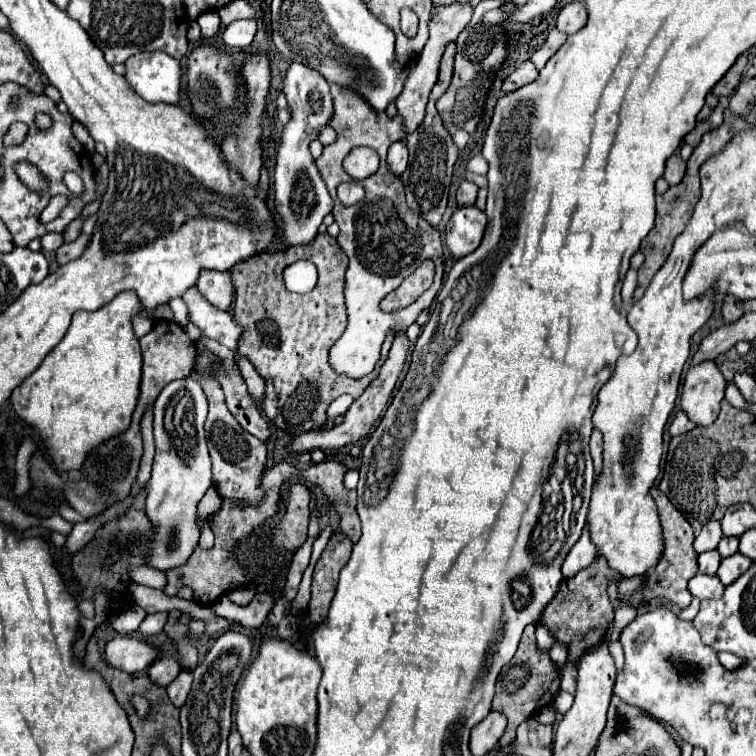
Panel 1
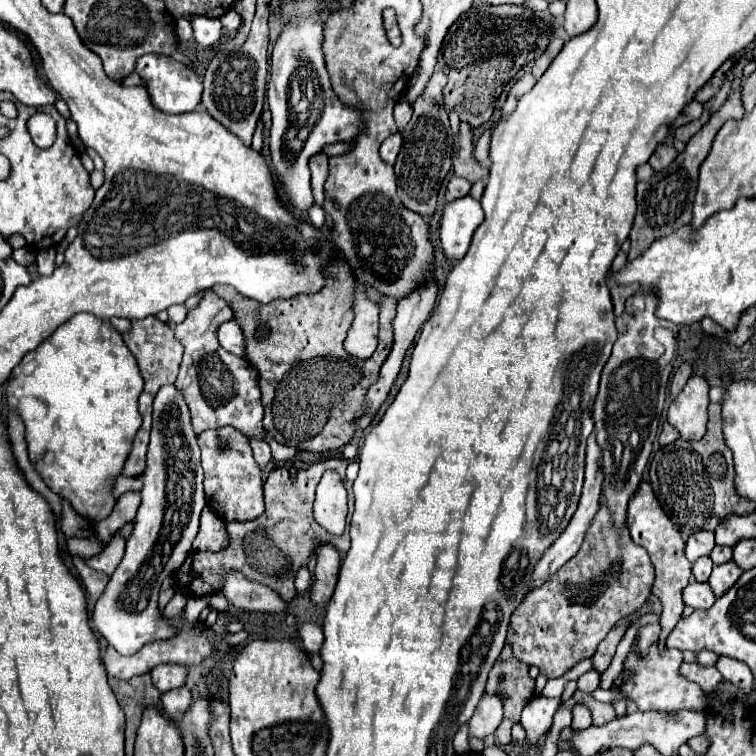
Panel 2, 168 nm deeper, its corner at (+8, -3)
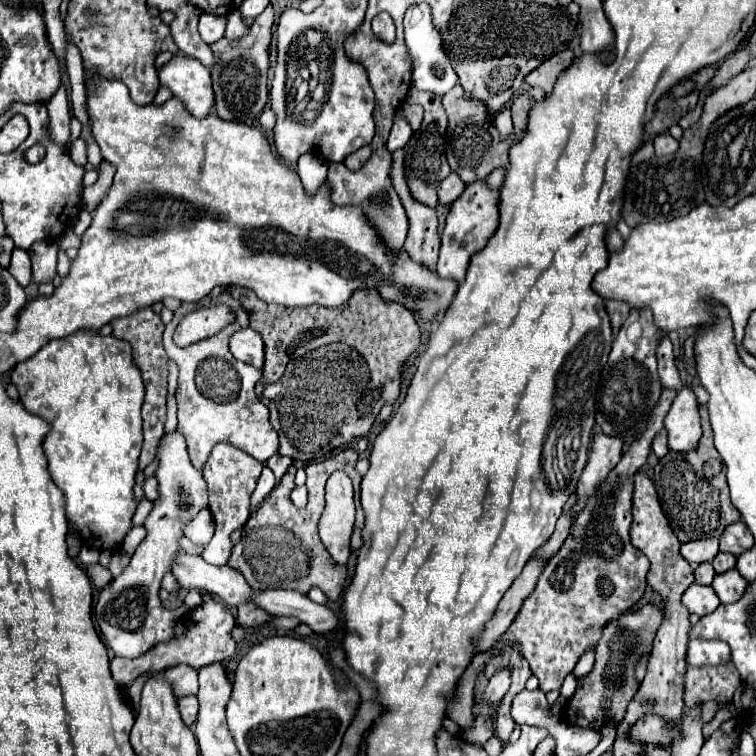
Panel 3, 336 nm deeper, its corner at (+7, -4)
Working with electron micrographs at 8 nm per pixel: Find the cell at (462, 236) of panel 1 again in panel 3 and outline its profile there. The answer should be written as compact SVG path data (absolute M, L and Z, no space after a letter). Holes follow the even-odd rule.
M483 180L467 184L463 194L451 204L451 210L447 214L447 224L441 234L437 272L443 278L453 278L457 282L463 282L471 256L483 250L491 234L495 234L497 226L499 226L499 190L491 190Z

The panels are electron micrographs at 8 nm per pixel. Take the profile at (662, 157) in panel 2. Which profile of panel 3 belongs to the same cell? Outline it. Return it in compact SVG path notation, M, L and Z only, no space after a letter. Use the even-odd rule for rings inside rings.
M659 134L655 140L655 154L663 156L663 154L673 154L679 148L679 142L671 136L671 134Z

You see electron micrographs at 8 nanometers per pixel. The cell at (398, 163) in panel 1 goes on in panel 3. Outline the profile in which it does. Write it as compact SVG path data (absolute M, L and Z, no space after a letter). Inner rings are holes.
M399 108L397 114L395 114L395 122L393 122L393 128L391 128L391 134L389 134L389 140L387 140L387 148L389 148L389 152L395 152L395 150L403 148L403 146L409 142L411 134L413 134L413 130L411 130L409 122L405 120L403 110Z

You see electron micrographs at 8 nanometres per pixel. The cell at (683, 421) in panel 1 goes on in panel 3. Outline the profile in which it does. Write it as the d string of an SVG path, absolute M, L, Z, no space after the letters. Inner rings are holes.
M661 430L653 438L653 452L657 458L663 458L667 454L667 432Z

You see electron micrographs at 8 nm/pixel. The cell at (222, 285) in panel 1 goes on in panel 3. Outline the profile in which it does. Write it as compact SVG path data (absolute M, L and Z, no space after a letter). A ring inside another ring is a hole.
M223 292L215 298L203 298L201 302L187 302L187 304L183 302L179 306L179 310L175 310L173 320L167 324L167 328L163 332L165 352L179 366L179 386L177 386L179 426L177 426L177 430L181 430L181 434L185 434L189 458L193 460L193 466L199 472L203 472L205 458L209 458L209 454L217 442L229 442L233 446L239 446L239 450L245 450L249 456L253 456L259 462L267 462L279 450L277 432L269 424L269 410L255 396L255 384L261 378L261 370L255 366L249 366L245 362L239 362L229 352L231 334L235 334L237 330L243 330L247 326L249 326L249 316L247 316L245 308L241 306L241 302L237 302L229 292ZM221 302L229 304L235 310L237 318L233 324L223 328L219 334L215 334L207 340L189 344L185 348L179 348L173 342L175 326L179 324L179 320L185 314L189 314L191 310L203 308L207 304L221 304ZM191 420L203 420L203 428L191 430Z

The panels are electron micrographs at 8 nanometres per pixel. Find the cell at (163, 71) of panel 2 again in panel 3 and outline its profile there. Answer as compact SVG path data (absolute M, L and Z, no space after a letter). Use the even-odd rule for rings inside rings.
M173 56L171 62L159 70L159 80L163 86L171 88L173 96L179 98L193 116L205 118L211 114L211 74L197 58Z

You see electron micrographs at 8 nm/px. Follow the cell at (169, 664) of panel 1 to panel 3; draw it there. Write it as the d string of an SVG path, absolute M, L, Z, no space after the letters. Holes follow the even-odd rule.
M173 666L163 672L163 678L171 684L173 694L177 698L197 694L199 684L197 684L197 670L189 666Z

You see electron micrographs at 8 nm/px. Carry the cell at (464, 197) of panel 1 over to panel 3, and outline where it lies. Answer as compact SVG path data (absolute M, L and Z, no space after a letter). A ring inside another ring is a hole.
M449 174L445 180L441 180L439 184L439 190L437 190L437 198L439 198L439 204L443 206L449 206L451 202L455 202L457 196L461 196L465 184L461 182L461 178L457 174Z

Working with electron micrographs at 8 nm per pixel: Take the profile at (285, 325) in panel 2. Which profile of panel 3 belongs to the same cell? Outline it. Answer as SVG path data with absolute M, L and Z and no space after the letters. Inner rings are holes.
M231 288L243 308L249 312L249 326L261 334L265 342L263 378L257 382L257 398L271 412L271 426L279 434L279 454L291 460L309 462L327 456L353 438L365 436L377 420L385 404L395 404L401 392L401 366L421 344L421 332L413 314L401 304L385 304L377 290L357 290L351 300L339 308L305 306L285 308L261 302L251 290ZM269 384L275 384L275 394L263 394Z

